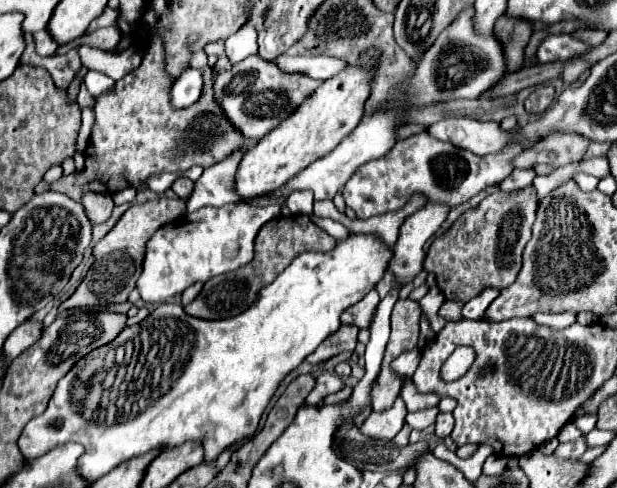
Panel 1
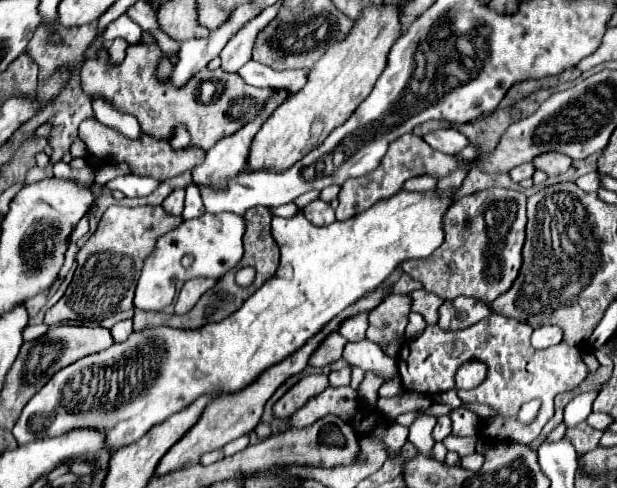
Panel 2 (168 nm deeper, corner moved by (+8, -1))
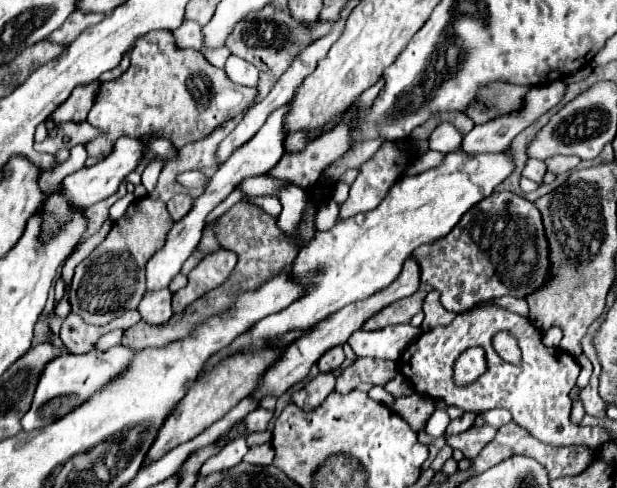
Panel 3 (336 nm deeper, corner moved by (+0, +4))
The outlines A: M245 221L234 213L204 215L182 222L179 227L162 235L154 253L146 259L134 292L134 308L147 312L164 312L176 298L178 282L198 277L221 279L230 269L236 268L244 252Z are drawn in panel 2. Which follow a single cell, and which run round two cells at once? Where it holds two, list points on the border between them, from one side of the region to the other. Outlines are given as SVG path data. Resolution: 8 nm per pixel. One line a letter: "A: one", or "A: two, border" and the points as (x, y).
A: one

